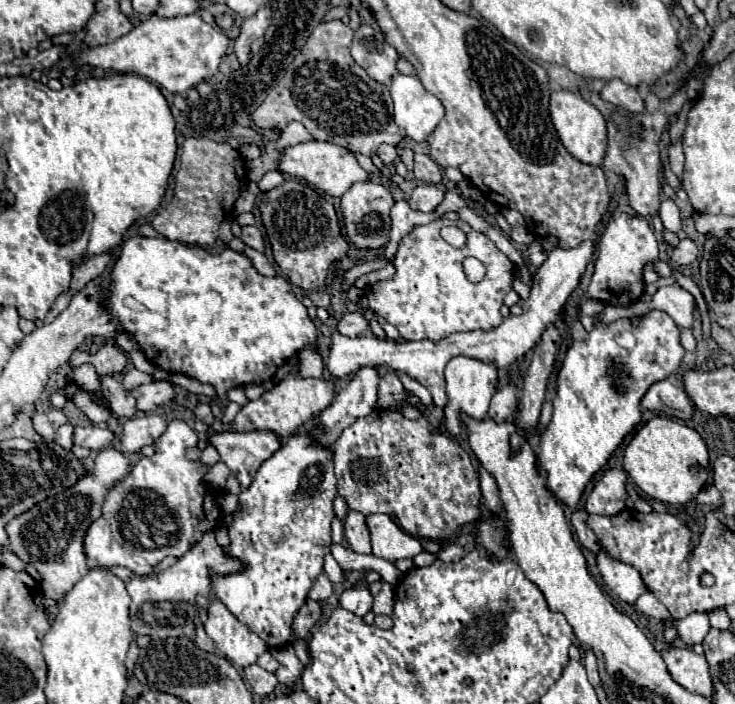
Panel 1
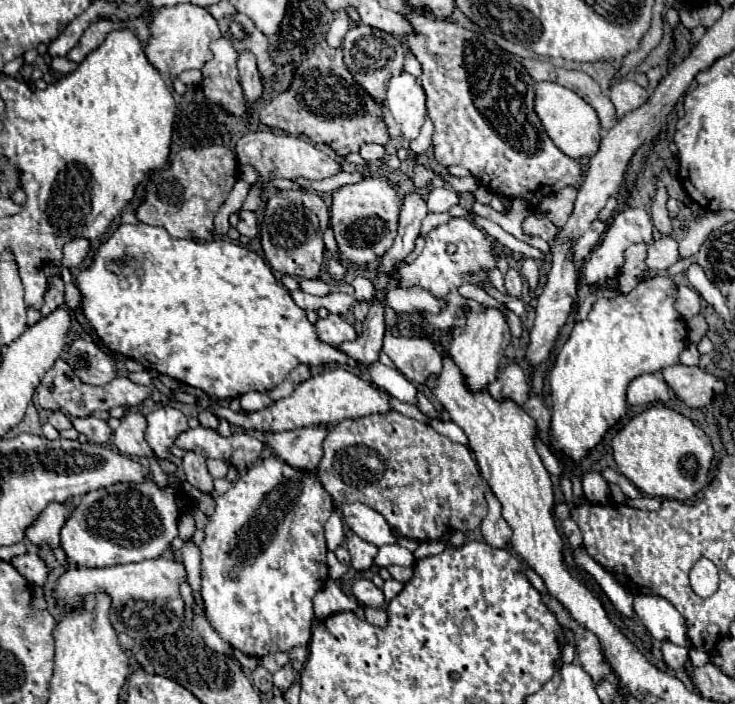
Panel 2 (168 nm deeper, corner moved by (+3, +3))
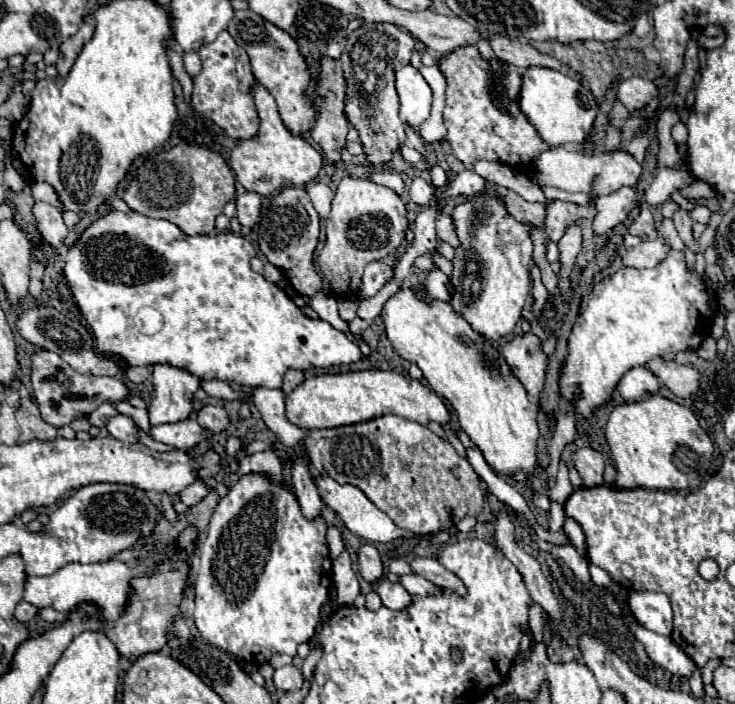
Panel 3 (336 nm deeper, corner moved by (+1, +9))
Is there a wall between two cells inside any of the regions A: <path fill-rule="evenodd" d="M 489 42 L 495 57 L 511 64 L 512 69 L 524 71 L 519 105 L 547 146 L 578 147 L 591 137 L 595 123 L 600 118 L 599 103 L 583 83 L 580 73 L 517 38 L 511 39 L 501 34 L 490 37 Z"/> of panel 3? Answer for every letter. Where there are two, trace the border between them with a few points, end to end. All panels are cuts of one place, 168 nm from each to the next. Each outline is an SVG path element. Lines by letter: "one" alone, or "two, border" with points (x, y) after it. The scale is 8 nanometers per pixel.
A: two, border (523, 70), (535, 65), (550, 67), (582, 81)

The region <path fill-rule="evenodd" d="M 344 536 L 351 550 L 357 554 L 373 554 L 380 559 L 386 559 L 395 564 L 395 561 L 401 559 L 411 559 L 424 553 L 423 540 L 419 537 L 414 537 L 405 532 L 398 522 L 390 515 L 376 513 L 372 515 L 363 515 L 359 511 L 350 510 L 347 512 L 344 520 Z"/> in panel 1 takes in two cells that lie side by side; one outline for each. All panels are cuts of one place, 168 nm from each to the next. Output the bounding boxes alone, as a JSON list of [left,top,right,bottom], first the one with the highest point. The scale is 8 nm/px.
[[344,510,372,554],[366,515,424,564]]

